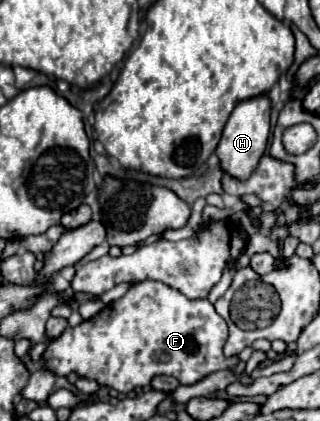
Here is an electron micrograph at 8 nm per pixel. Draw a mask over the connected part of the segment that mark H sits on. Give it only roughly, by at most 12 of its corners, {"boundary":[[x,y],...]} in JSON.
{"boundary":[[268,96],[236,104],[216,156],[248,180],[266,150]]}

